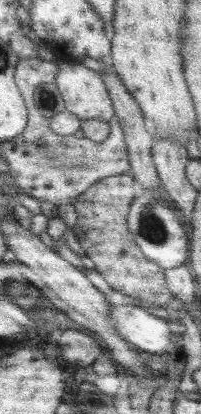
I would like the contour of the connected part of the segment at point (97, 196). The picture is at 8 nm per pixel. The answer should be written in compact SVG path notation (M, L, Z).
M128 173L108 176L92 184L82 192L75 201L78 214L75 230L72 230L77 242L85 249L99 274L113 290L130 296L132 303L149 302L153 306L174 306L174 296L169 290L164 271L160 266L145 258L141 249L135 244L127 228L126 216L133 197L133 177Z

